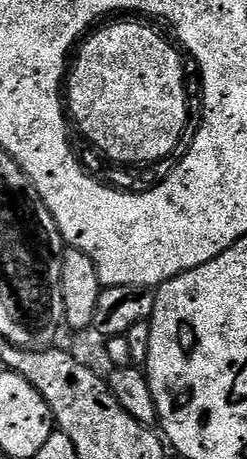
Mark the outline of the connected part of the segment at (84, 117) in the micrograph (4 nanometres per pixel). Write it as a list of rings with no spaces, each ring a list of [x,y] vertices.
[[[138,22],[110,24],[93,34],[81,43],[83,46],[79,47],[66,80],[66,104],[73,123],[75,120],[85,138],[114,162],[150,164],[168,157],[188,124],[188,94],[181,51],[152,27]]]

